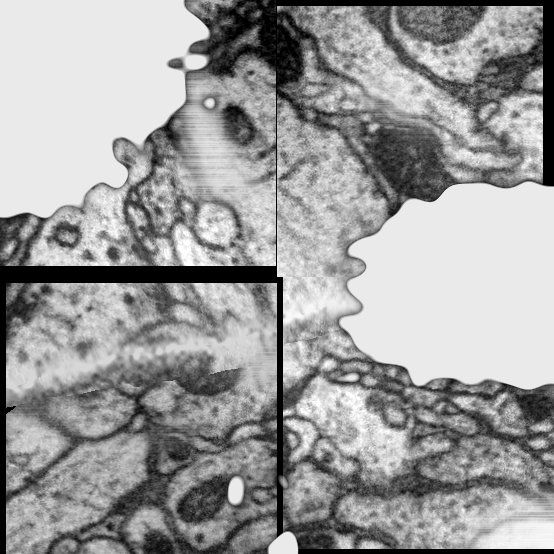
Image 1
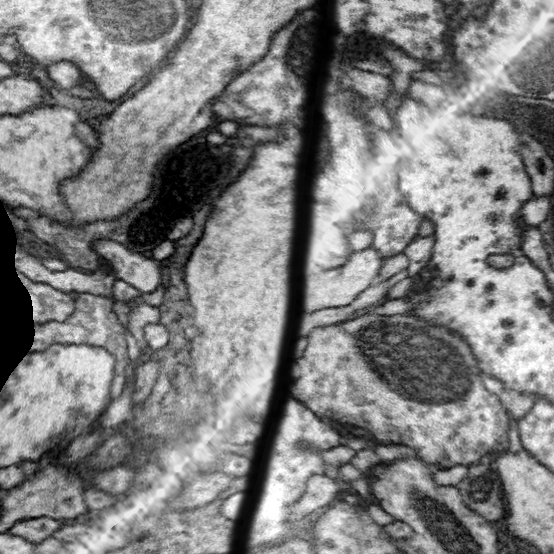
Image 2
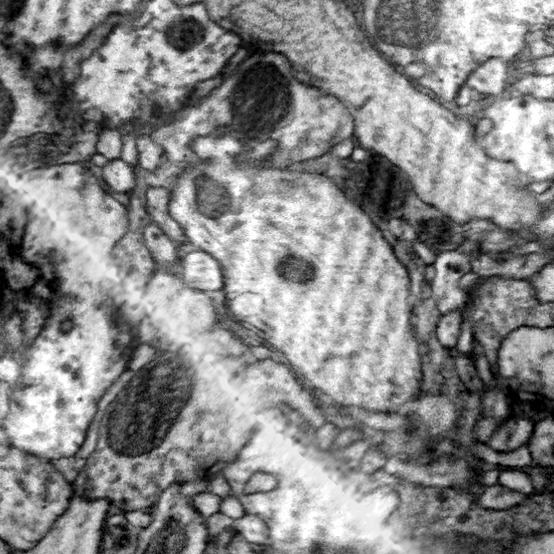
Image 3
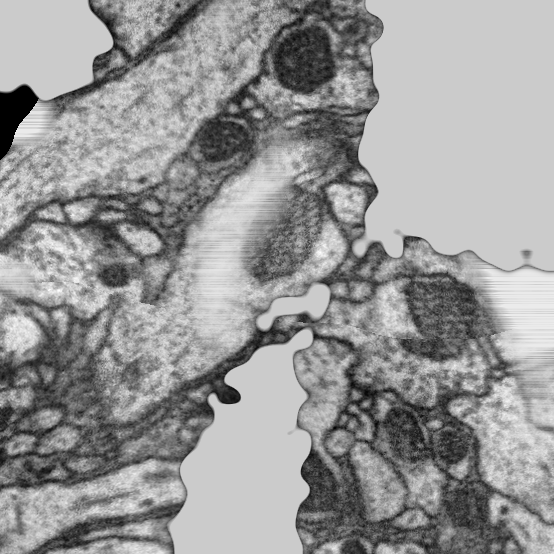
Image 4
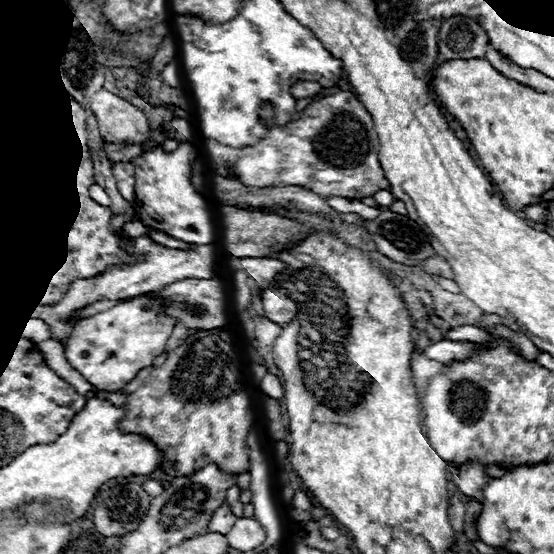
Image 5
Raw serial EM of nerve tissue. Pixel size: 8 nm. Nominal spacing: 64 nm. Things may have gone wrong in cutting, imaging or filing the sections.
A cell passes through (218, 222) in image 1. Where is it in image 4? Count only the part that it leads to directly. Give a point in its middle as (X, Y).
(347, 200)

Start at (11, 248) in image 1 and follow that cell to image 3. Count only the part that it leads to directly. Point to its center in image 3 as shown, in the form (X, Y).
(15, 332)

